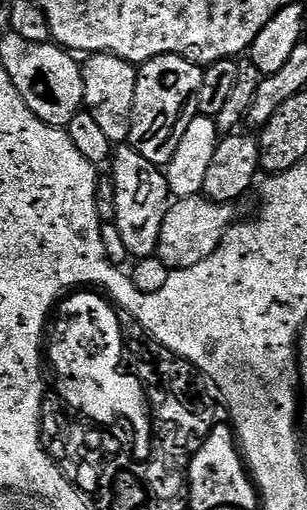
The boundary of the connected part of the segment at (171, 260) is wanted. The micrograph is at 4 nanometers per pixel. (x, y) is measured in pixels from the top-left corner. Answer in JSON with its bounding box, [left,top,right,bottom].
[156,194,235,270]

